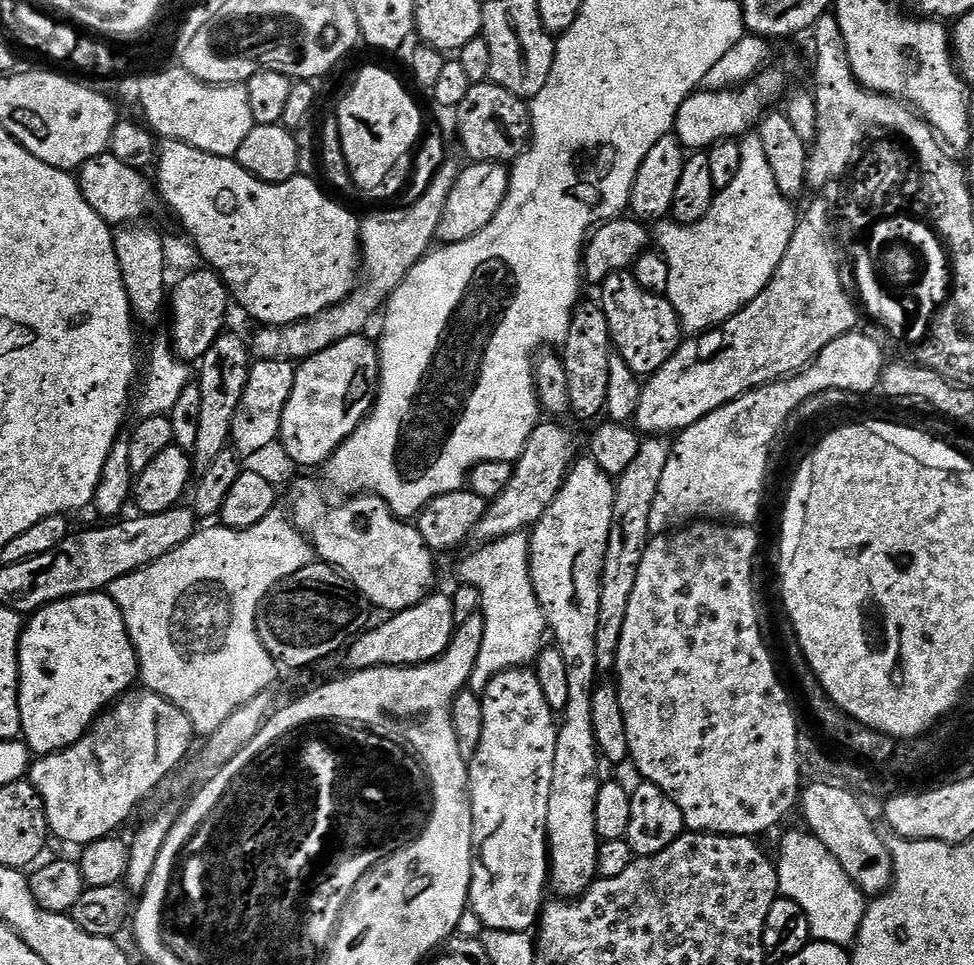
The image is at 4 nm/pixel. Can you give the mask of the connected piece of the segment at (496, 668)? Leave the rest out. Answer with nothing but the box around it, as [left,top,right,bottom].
[460,532,546,694]

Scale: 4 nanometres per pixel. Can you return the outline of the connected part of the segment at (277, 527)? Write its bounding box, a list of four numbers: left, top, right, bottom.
[110,510,314,738]

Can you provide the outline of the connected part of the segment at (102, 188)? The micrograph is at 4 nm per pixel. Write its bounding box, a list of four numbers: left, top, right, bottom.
[78,151,158,226]

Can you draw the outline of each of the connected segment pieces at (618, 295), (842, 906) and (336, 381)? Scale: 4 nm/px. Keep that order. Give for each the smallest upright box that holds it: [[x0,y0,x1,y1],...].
[[602,271,682,376],[775,830,866,946],[279,334,380,467]]

